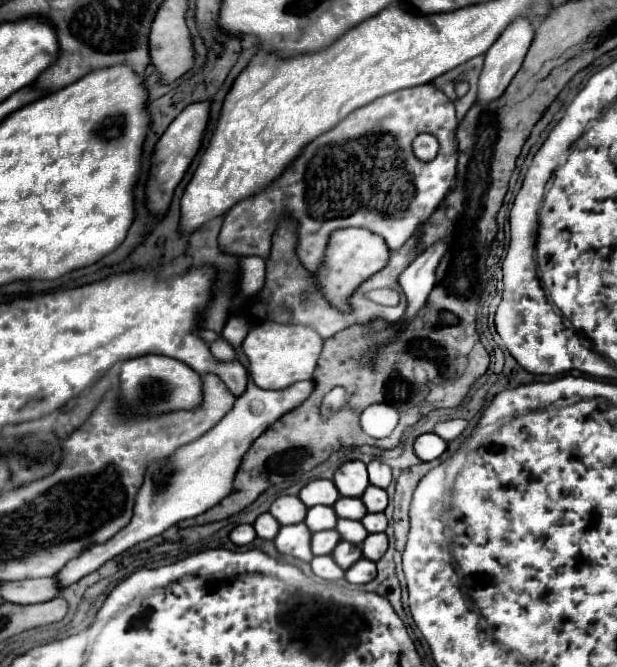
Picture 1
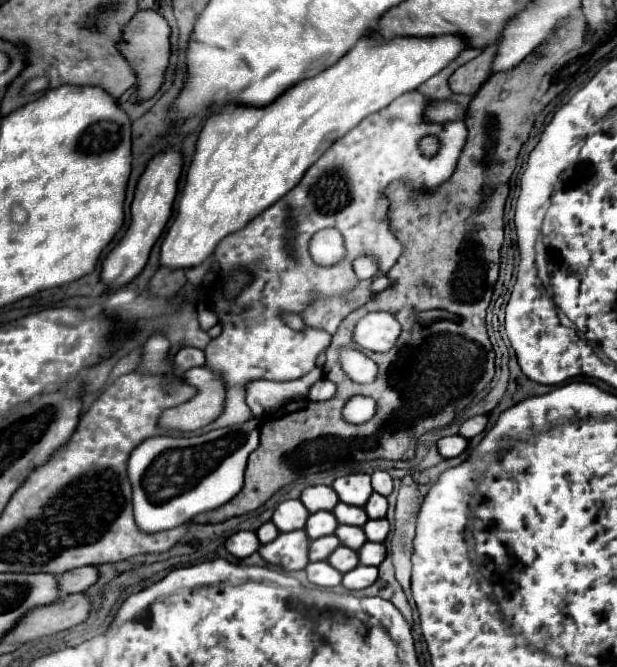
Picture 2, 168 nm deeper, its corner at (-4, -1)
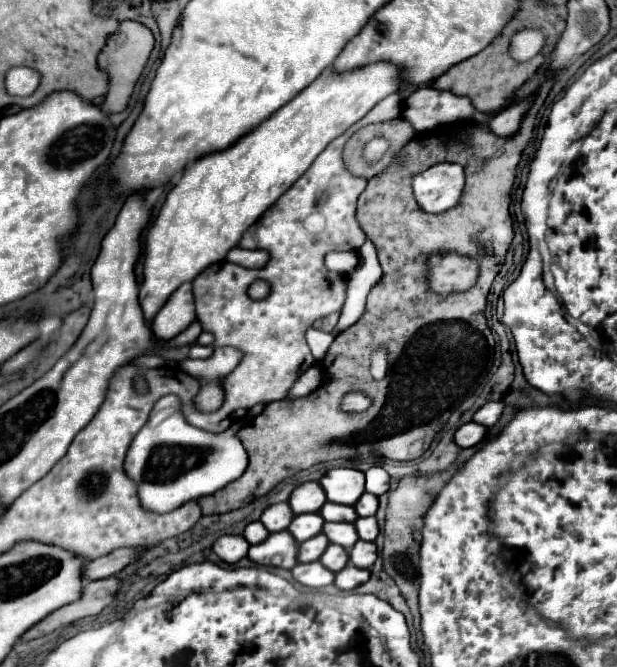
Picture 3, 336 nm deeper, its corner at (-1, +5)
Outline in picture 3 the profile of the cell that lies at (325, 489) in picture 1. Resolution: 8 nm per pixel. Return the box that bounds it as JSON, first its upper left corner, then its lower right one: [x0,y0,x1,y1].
[290,481,326,515]

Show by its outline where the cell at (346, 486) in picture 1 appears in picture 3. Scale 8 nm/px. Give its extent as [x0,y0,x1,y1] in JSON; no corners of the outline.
[320,469,364,505]

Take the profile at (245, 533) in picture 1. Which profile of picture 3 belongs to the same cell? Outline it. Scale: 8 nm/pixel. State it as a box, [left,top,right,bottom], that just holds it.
[212,535,250,563]

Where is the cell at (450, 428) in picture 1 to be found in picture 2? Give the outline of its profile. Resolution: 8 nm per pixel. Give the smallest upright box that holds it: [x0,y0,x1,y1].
[459,415,489,439]

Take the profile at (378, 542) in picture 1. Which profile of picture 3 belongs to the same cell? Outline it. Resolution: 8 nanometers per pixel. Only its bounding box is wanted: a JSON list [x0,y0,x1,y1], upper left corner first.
[350,541,376,569]

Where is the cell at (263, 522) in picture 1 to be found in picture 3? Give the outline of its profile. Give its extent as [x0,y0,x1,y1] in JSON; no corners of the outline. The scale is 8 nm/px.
[244,521,270,545]

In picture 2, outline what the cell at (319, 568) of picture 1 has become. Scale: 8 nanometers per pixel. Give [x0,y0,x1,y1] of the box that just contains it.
[305,561,343,587]

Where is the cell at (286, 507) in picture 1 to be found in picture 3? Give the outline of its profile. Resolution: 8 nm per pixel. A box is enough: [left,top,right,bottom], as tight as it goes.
[260,503,294,533]

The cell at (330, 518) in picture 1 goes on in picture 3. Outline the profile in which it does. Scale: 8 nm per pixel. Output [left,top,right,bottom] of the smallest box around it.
[288,513,324,543]

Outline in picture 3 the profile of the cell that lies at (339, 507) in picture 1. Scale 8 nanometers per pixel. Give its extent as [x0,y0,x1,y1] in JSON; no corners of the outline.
[320,501,358,523]

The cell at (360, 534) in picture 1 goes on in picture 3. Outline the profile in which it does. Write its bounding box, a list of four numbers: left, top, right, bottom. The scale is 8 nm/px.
[322,523,360,551]

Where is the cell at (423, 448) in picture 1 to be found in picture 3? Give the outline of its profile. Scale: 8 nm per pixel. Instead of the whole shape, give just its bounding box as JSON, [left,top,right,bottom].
[454,421,486,449]

